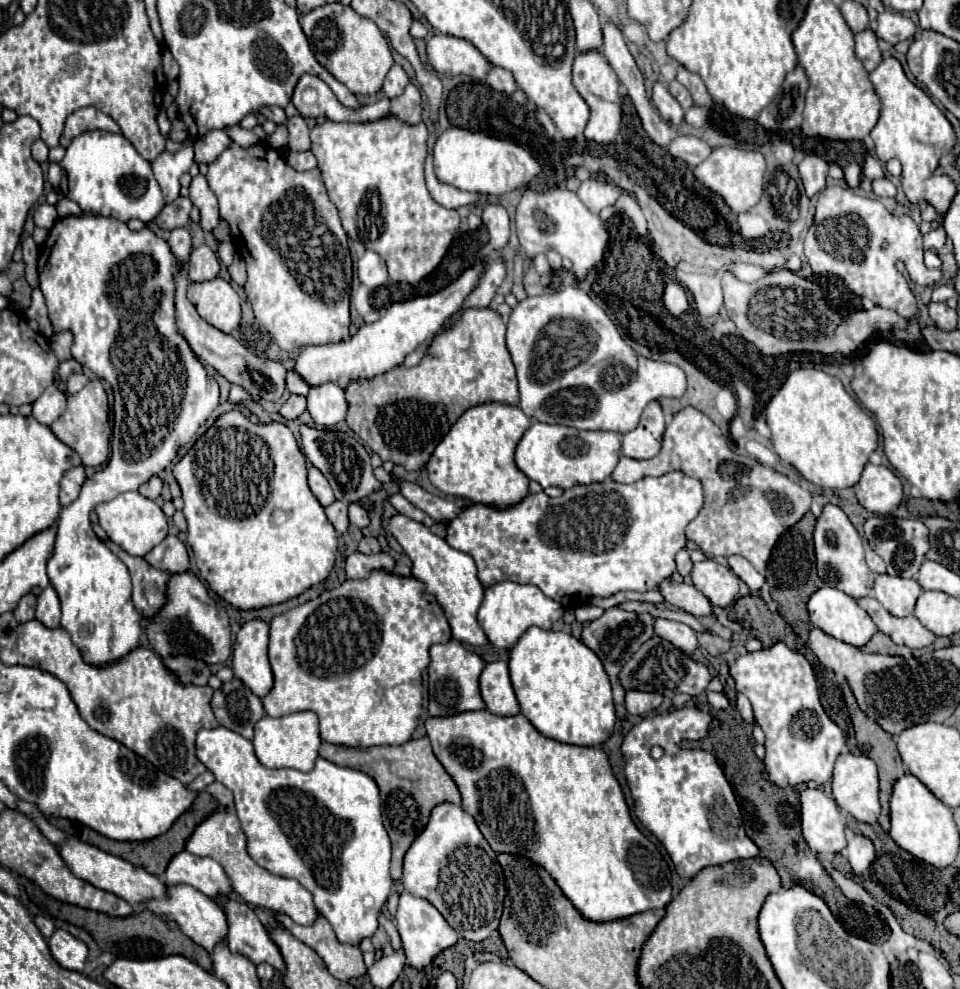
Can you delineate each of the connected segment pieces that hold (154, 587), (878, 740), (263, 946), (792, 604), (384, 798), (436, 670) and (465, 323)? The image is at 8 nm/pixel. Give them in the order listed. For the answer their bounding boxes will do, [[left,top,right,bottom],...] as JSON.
[[103,539,171,619],[839,677,905,831],[227,901,285,971],[767,513,823,639],[319,739,461,879],[429,639,485,717],[345,309,519,471]]

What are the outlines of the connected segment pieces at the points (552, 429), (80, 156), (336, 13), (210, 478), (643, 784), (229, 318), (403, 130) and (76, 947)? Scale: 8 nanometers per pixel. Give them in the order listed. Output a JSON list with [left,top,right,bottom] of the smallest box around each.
[[515,421,621,489],[59,131,165,223],[299,3,395,97],[173,411,337,611],[623,707,759,879],[187,277,241,333],[311,117,459,285],[47,929,87,971]]

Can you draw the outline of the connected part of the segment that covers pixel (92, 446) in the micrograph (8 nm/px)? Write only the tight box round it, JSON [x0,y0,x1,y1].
[51,379,111,467]

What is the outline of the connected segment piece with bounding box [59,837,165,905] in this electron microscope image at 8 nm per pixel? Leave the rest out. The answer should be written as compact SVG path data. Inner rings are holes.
M67 837L67 843L59 845L59 855L67 863L67 867L71 867L71 873L75 877L95 885L97 889L115 893L121 899L125 899L127 903L131 903L131 905L137 905L137 903L153 899L153 897L165 897L165 883L161 883L155 875L147 873L141 867L135 867L135 865L123 861L121 857L105 853L99 847L91 845L91 843L83 843L77 837Z

